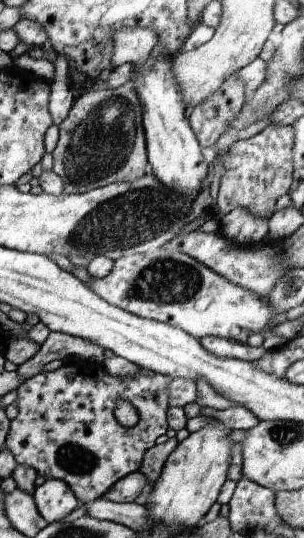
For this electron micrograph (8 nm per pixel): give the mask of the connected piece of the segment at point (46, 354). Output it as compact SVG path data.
M51 331L39 352L31 360L20 365L17 372L22 379L28 380L38 375L46 364L54 360L68 361L79 358L102 364L104 351L104 348L90 340Z

